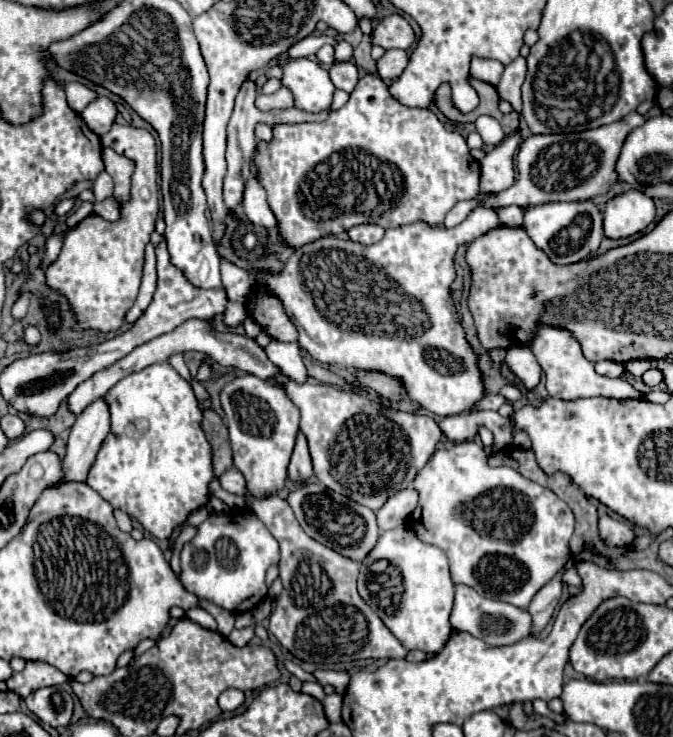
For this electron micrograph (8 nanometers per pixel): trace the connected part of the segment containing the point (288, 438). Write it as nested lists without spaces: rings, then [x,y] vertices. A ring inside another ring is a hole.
[[[254,375],[236,377],[234,381],[226,383],[220,391],[220,403],[230,433],[234,465],[246,477],[248,491],[256,497],[276,493],[280,487],[284,487],[284,481],[288,477],[286,469],[300,423],[298,407],[290,401],[282,385]],[[246,431],[258,431],[258,433],[246,433]]]

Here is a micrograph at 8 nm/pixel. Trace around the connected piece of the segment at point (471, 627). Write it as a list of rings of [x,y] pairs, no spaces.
[[[456,585],[456,595],[454,595],[454,607],[450,613],[450,625],[458,631],[466,631],[478,639],[482,639],[488,645],[512,645],[514,641],[520,641],[530,635],[530,615],[524,609],[518,609],[514,605],[502,603],[502,601],[492,601],[482,595],[478,595],[474,589],[468,585]]]

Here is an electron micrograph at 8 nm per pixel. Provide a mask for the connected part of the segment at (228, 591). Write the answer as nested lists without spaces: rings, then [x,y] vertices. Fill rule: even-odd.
[[[238,511],[234,515],[210,515],[192,541],[188,541],[180,553],[180,581],[182,585],[226,611],[244,613],[256,607],[266,595],[266,571],[270,565],[278,565],[280,549],[272,533],[254,515]],[[220,539],[220,563],[216,557],[216,541]]]

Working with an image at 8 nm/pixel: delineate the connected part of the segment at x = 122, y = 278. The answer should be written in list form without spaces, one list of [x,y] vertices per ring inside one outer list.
[[[114,123],[102,137],[102,143],[134,161],[130,199],[120,205],[120,219],[114,223],[96,213],[84,217],[64,235],[58,259],[46,269],[46,285],[68,299],[78,331],[116,331],[122,327],[124,315],[134,305],[140,289],[144,249],[158,217],[154,137],[146,129]]]

